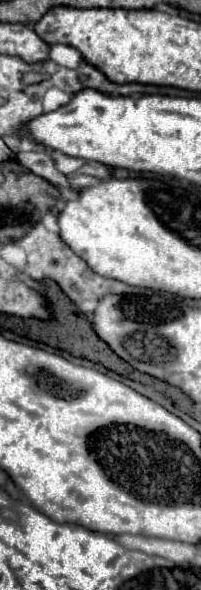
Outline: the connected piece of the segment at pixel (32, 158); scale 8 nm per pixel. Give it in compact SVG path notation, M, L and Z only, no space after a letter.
M34 149L34 151L28 151L28 153L16 153L16 161L20 165L24 165L28 171L32 171L34 175L50 181L52 185L68 187L68 179L60 171L56 171L54 161L48 153L40 151L40 149Z

